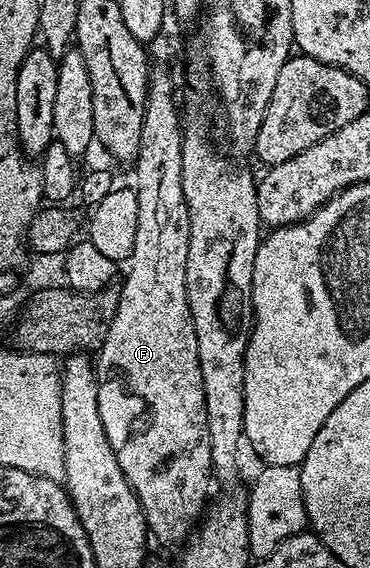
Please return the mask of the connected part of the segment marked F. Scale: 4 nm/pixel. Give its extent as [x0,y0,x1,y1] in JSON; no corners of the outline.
[96,34,212,544]

